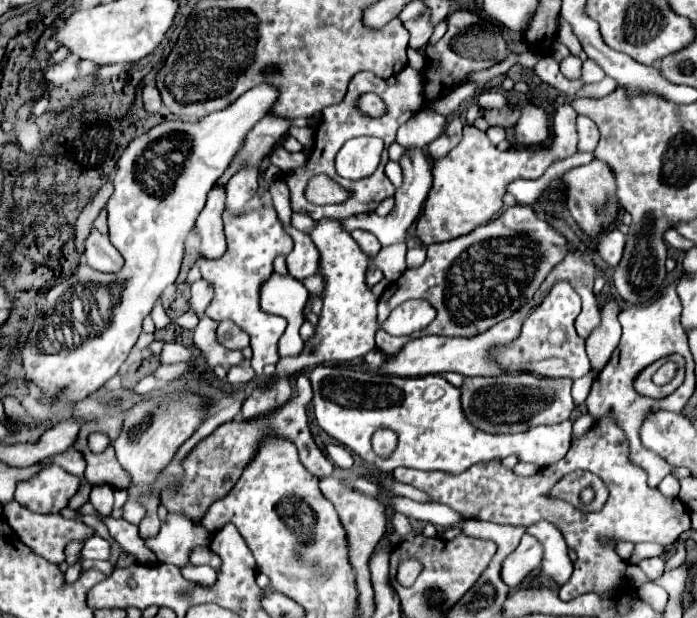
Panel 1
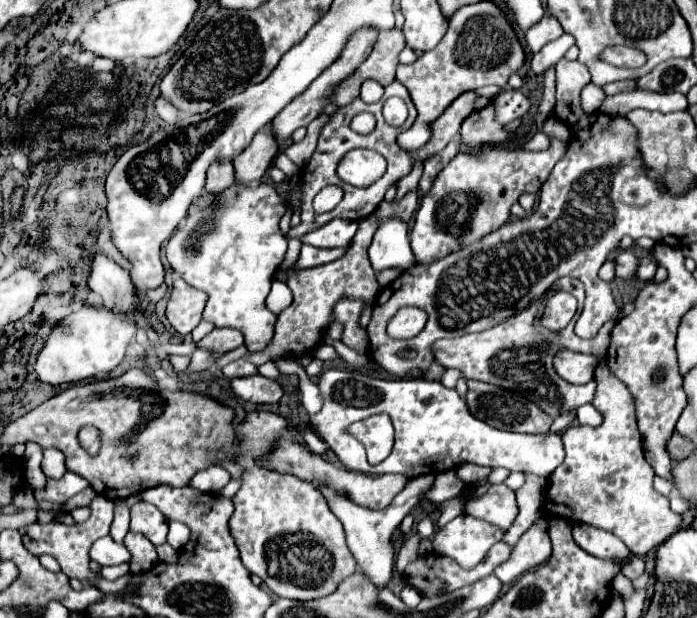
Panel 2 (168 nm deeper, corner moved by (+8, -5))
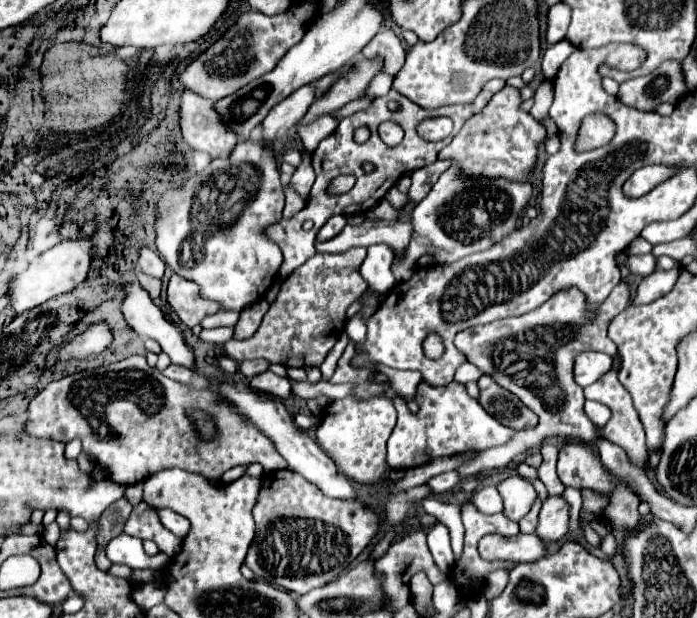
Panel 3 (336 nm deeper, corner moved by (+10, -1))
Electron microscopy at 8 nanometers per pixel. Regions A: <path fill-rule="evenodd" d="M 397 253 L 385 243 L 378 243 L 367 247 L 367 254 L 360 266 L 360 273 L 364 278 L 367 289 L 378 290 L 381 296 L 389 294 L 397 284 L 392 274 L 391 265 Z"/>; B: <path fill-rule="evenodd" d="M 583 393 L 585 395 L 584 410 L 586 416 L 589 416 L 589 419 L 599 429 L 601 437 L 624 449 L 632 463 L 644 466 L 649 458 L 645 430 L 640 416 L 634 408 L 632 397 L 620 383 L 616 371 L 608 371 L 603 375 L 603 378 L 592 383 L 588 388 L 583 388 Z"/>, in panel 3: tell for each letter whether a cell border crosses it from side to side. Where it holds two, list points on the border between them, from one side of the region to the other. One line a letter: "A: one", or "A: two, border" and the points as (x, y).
A: one
B: two, border (585, 400), (597, 400), (610, 410), (611, 415), (600, 430)

